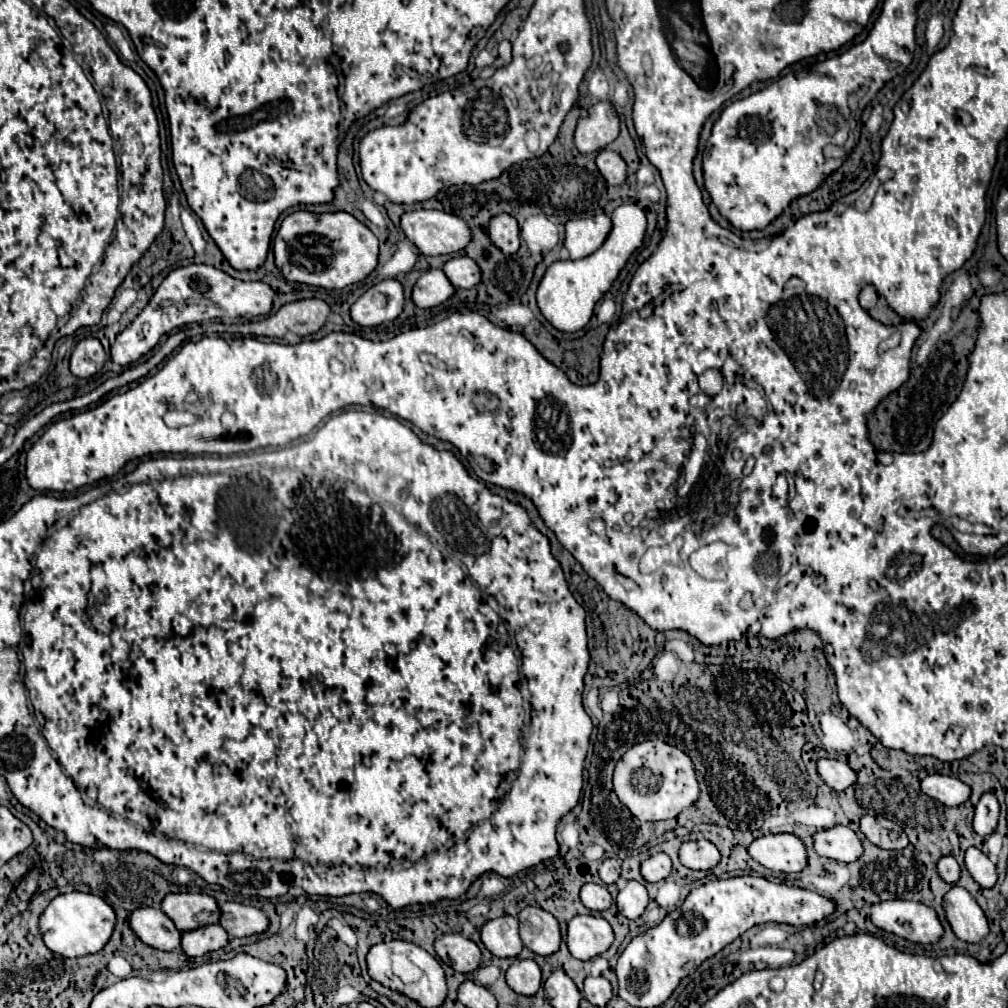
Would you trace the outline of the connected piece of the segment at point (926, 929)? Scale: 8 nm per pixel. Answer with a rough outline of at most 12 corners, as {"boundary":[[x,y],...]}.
{"boundary":[[920,902],[870,906],[876,928],[920,944],[942,936],[936,912]]}

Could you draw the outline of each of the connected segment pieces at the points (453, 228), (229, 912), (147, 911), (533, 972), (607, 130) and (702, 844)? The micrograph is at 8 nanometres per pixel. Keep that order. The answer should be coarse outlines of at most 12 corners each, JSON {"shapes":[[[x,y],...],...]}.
{"shapes":[[[404,212],[400,228],[424,256],[454,254],[470,242],[454,214]],[[218,902],[230,938],[262,934],[268,916],[246,904]],[[136,908],[128,924],[156,950],[180,948],[182,932],[160,908]],[[516,960],[506,970],[514,992],[534,996],[542,974],[534,960]],[[596,102],[578,120],[574,146],[598,152],[620,132],[610,102]],[[708,840],[680,846],[678,858],[686,868],[710,870],[720,852]]]}

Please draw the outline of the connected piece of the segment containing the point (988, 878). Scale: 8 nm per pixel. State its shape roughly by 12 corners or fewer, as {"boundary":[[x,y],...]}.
{"boundary":[[978,848],[964,852],[964,866],[982,888],[996,884],[996,866]]}

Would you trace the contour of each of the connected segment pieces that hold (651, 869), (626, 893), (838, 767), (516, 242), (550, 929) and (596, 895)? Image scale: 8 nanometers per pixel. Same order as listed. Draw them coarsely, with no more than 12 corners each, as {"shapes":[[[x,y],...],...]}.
{"shapes":[[[664,852],[646,858],[640,872],[646,882],[660,882],[672,862]],[[628,880],[616,896],[618,912],[638,918],[648,906],[646,888]],[[832,758],[816,762],[818,776],[840,792],[856,784],[856,772]],[[510,214],[488,222],[488,236],[504,254],[520,248],[520,228]],[[540,906],[520,914],[520,938],[540,956],[560,948],[558,920]],[[584,884],[580,900],[594,912],[610,908],[610,892],[600,884]]]}

